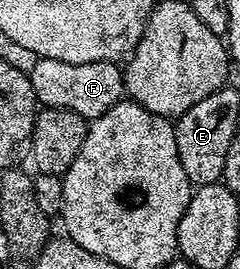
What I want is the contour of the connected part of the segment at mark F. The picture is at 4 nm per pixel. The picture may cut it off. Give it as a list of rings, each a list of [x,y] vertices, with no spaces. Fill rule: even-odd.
[[[38,58],[29,72],[29,81],[41,108],[62,108],[79,114],[87,122],[98,120],[111,106],[121,103],[126,95],[122,69],[111,60],[95,62],[59,62]]]

